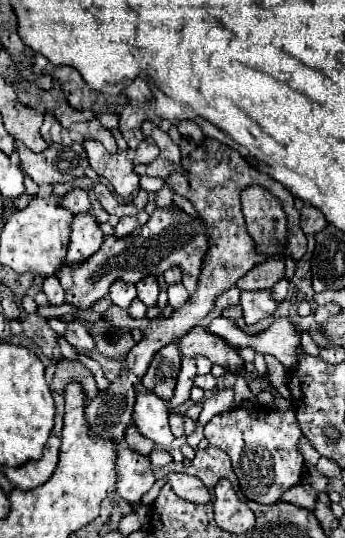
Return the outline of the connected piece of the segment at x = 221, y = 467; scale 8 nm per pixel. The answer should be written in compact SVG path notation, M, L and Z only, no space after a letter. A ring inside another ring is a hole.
M208 445L206 449L196 449L196 457L192 459L190 467L186 467L182 463L174 463L174 461L164 467L154 467L154 475L158 479L164 479L170 471L182 471L182 473L200 477L202 483L208 487L208 491L214 491L214 487L220 479L230 479L234 489L238 491L239 483L232 471L230 457L214 445Z

